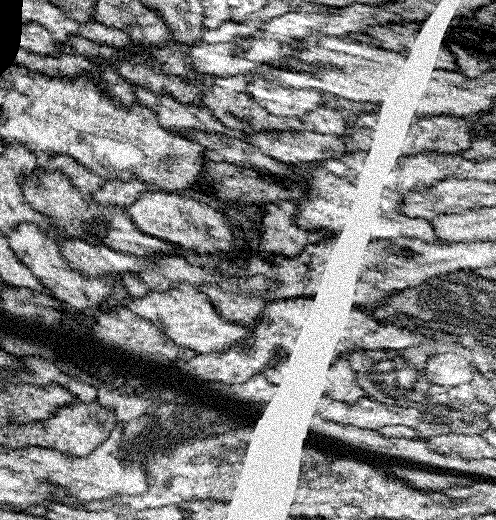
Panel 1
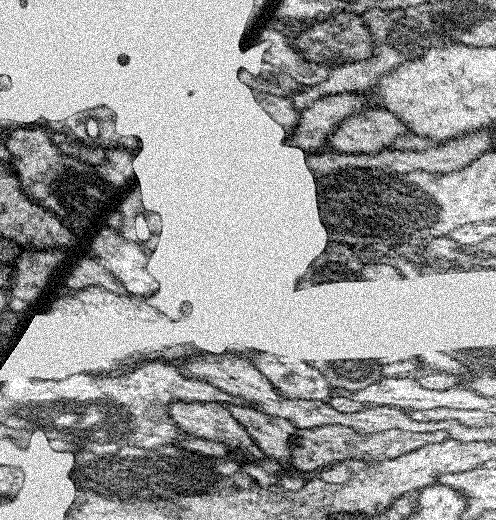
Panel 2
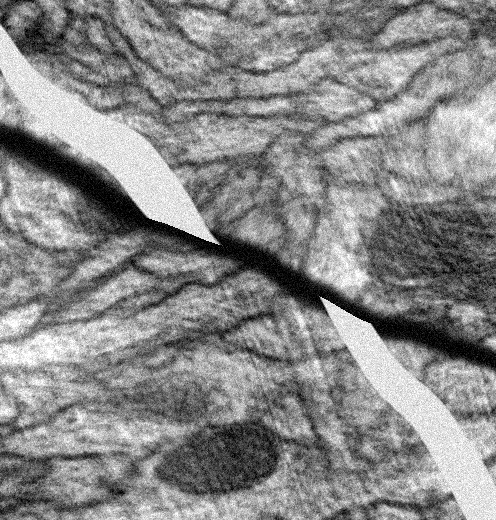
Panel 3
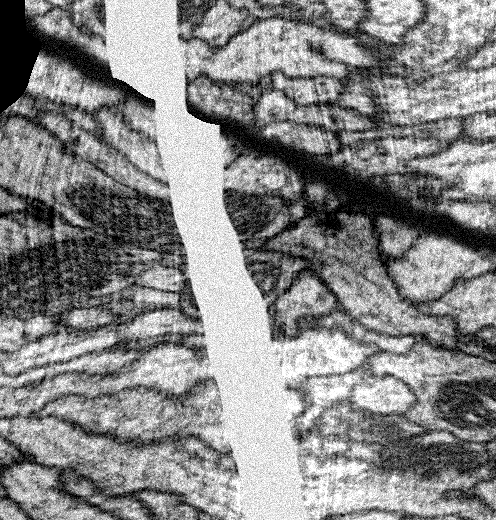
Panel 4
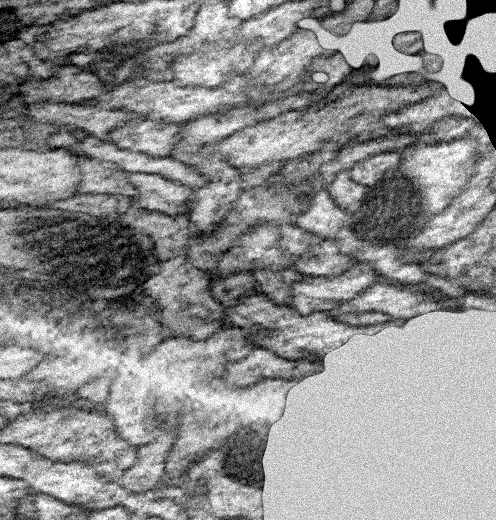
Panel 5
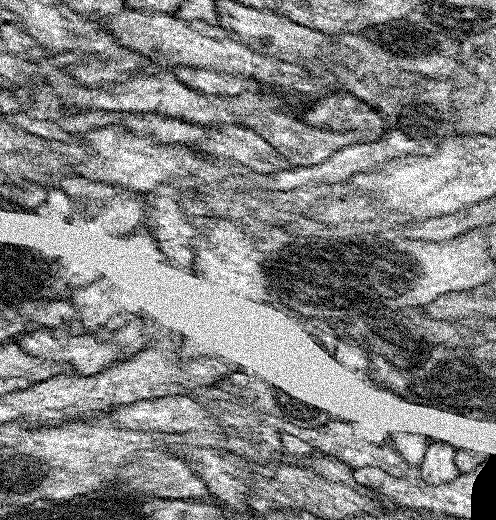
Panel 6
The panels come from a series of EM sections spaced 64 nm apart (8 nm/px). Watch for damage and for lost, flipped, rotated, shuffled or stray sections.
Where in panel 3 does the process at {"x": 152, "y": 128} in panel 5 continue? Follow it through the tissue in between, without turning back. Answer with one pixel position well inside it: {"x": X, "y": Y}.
{"x": 332, "y": 102}

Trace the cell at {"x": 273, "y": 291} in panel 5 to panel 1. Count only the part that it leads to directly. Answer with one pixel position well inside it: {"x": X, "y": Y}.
{"x": 232, "y": 309}

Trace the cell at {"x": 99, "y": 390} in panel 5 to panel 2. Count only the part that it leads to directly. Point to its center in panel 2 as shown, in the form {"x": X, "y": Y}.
{"x": 340, "y": 404}

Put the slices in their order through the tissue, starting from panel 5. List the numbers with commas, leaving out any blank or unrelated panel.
5, 3, 6, 2, 4, 1

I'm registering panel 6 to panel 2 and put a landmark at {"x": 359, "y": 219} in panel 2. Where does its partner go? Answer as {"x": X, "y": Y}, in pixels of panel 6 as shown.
{"x": 340, "y": 291}

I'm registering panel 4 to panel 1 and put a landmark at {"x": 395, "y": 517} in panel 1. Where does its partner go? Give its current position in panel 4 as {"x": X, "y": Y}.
{"x": 166, "y": 489}

